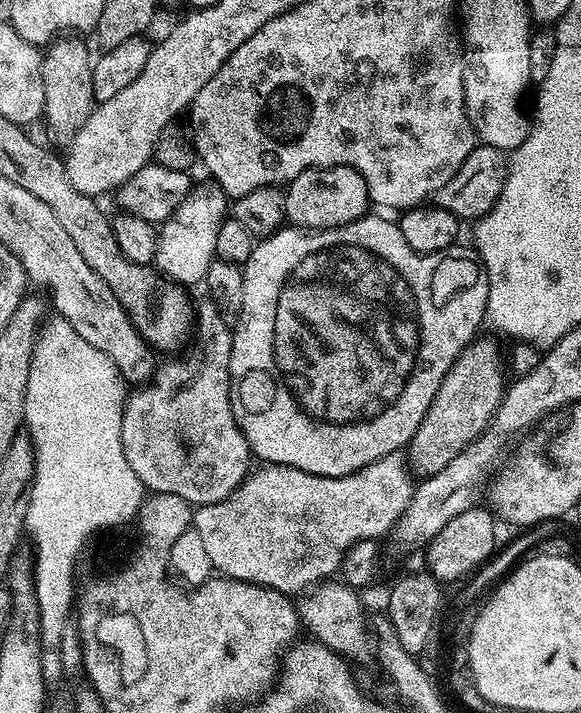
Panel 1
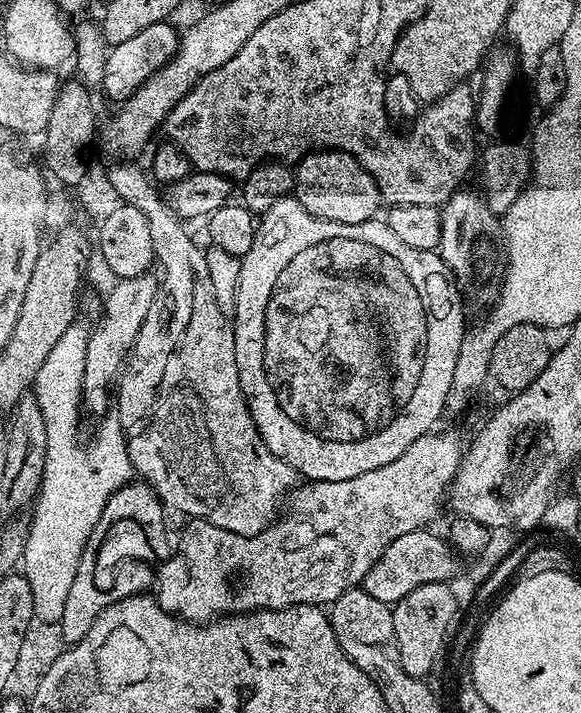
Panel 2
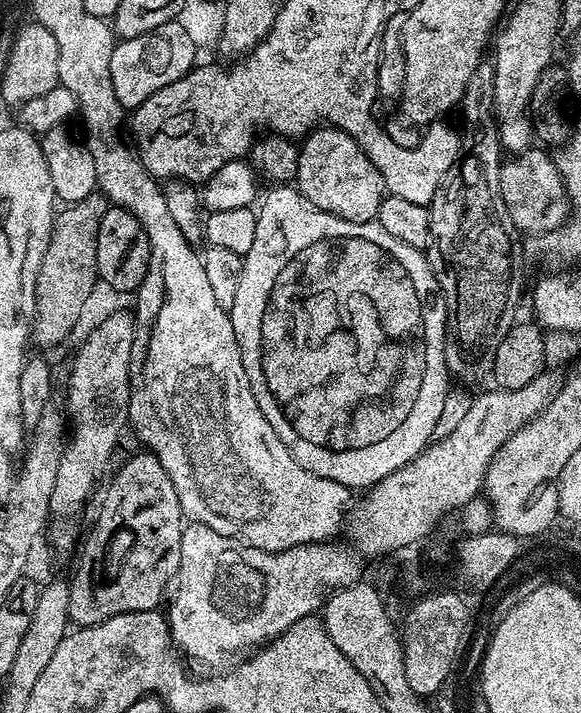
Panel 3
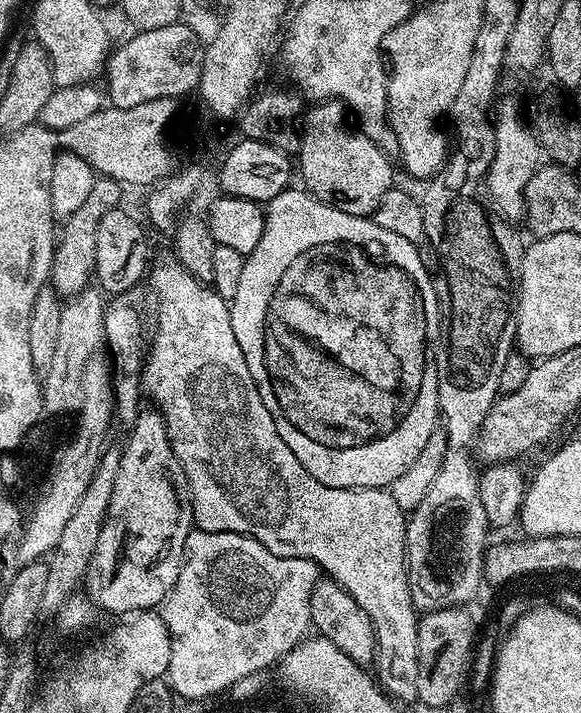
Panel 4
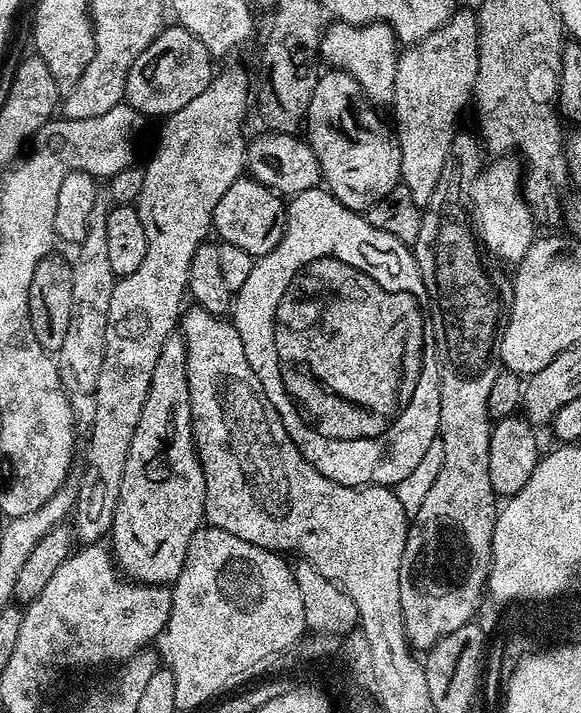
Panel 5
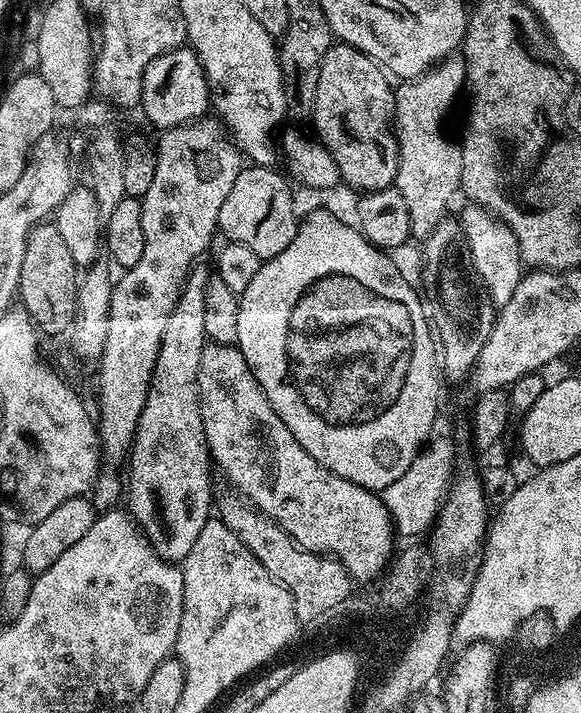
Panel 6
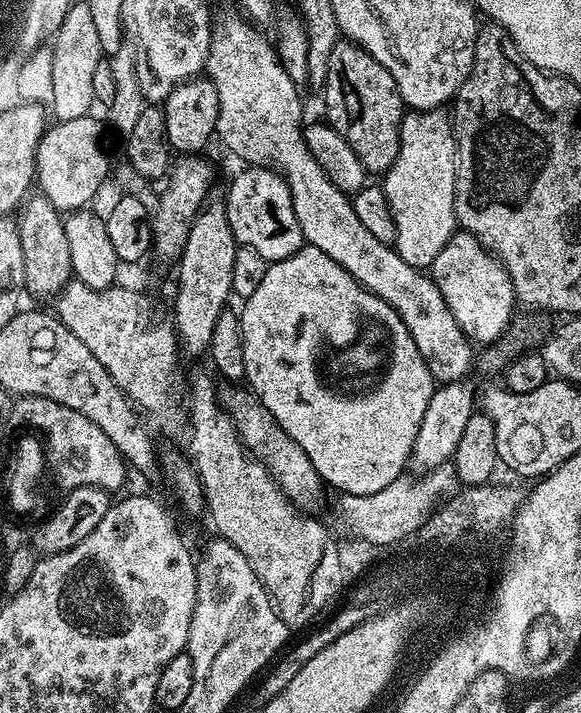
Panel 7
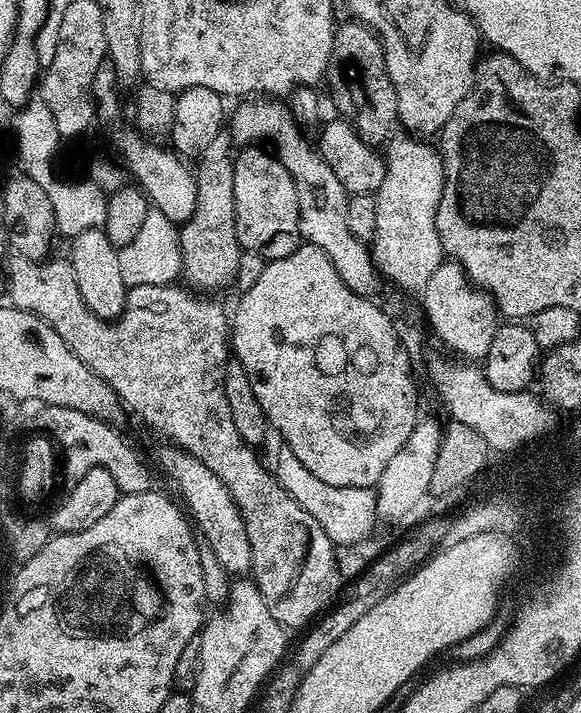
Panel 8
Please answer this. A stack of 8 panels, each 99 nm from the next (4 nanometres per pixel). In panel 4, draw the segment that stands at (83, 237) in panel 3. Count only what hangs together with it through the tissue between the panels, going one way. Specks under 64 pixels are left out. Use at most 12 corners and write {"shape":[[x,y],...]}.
{"shape":[[97,175],[63,217],[51,287],[61,297],[93,279],[98,222],[121,207],[125,185]]}

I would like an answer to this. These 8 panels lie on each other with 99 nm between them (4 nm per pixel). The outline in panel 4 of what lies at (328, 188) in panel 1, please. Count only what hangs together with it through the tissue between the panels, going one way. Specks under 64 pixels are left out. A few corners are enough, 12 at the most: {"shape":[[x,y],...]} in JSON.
{"shape":[[339,100],[305,111],[303,187],[371,217],[394,186],[389,153]]}

